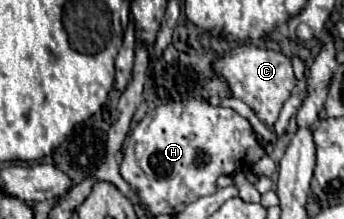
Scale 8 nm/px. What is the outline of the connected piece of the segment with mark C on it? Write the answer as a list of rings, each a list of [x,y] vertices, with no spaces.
[[[252,45],[236,47],[234,51],[226,53],[222,61],[214,65],[214,69],[218,69],[226,77],[234,97],[242,99],[266,125],[276,123],[284,101],[290,97],[292,89],[296,87],[296,77],[292,73],[290,59],[272,49],[258,49]]]

